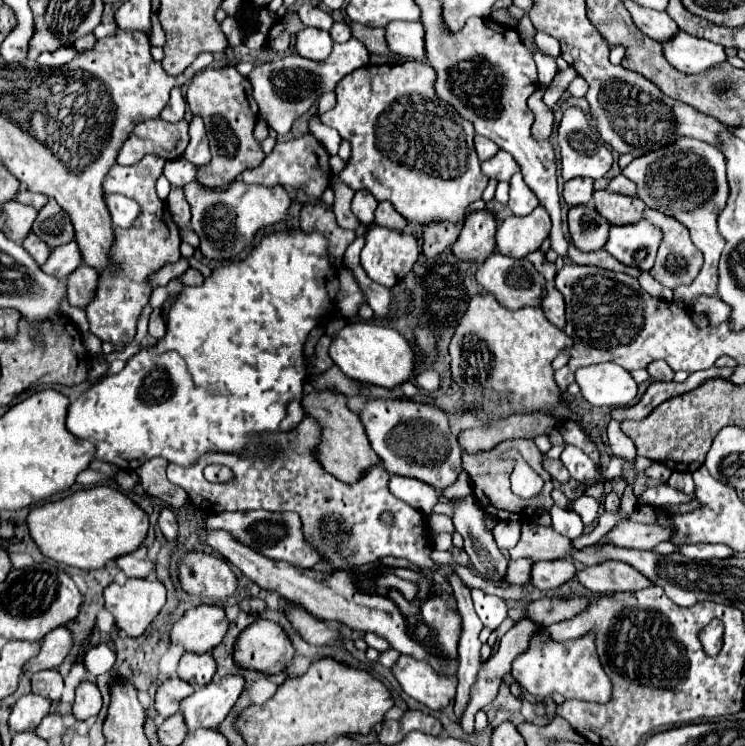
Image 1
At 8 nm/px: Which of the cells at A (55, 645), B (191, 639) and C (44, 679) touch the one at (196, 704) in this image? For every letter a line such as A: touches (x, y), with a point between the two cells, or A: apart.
A: apart
B: apart
C: apart

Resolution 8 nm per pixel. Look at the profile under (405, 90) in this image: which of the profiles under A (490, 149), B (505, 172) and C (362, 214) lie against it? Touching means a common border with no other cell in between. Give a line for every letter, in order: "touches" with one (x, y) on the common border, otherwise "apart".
A: touches (474, 148)
B: touches (482, 171)
C: touches (368, 192)

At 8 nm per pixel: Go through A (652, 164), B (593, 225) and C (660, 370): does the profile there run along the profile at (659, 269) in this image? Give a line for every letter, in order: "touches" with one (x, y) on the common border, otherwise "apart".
A: touches (690, 240)
B: apart
C: apart

